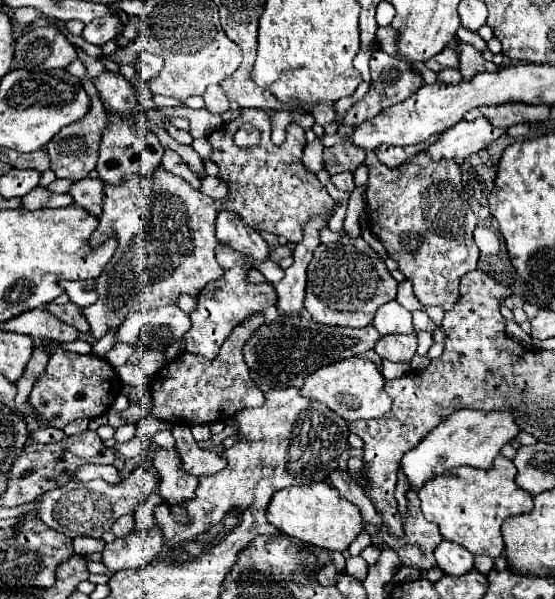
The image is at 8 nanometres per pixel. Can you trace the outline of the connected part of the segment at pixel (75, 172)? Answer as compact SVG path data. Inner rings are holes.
M97 95L91 99L93 99L91 101L93 105L91 105L91 111L87 113L87 117L83 117L81 121L75 121L73 125L67 125L65 129L61 129L61 133L57 133L57 137L53 137L53 141L49 141L51 169L57 173L57 177L69 177L69 179L77 181L81 177L87 177L89 171L93 171L97 165L101 133L103 133L105 125L109 125L109 119L105 115L101 99Z

